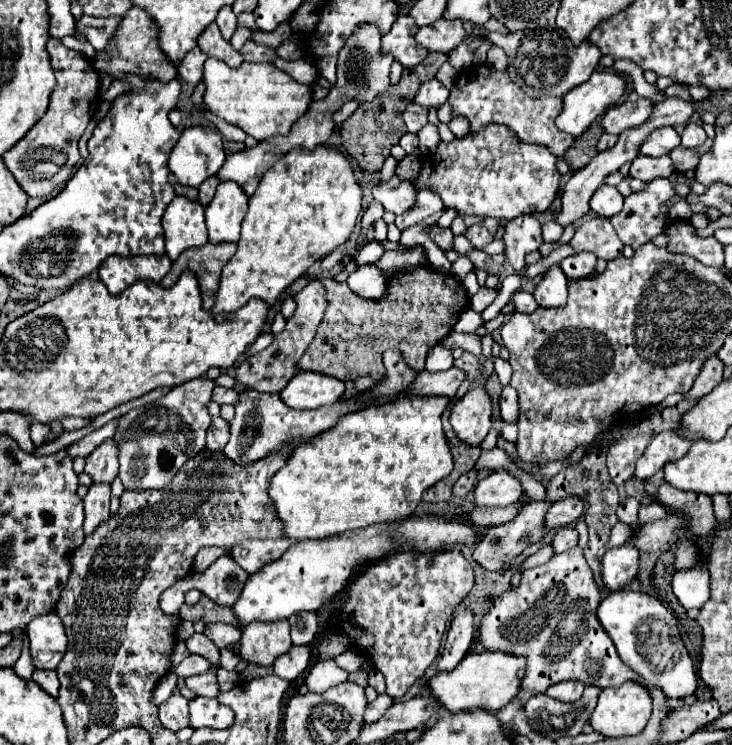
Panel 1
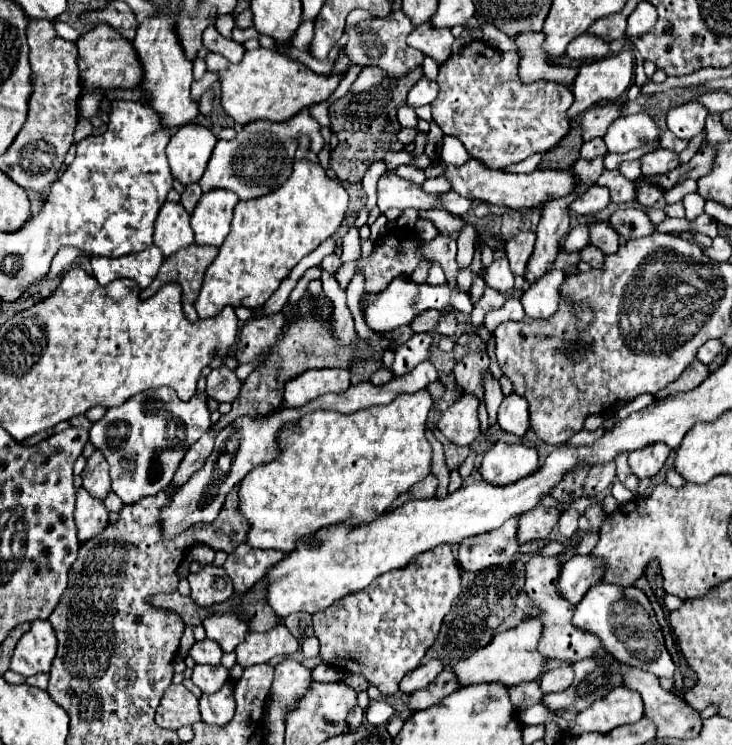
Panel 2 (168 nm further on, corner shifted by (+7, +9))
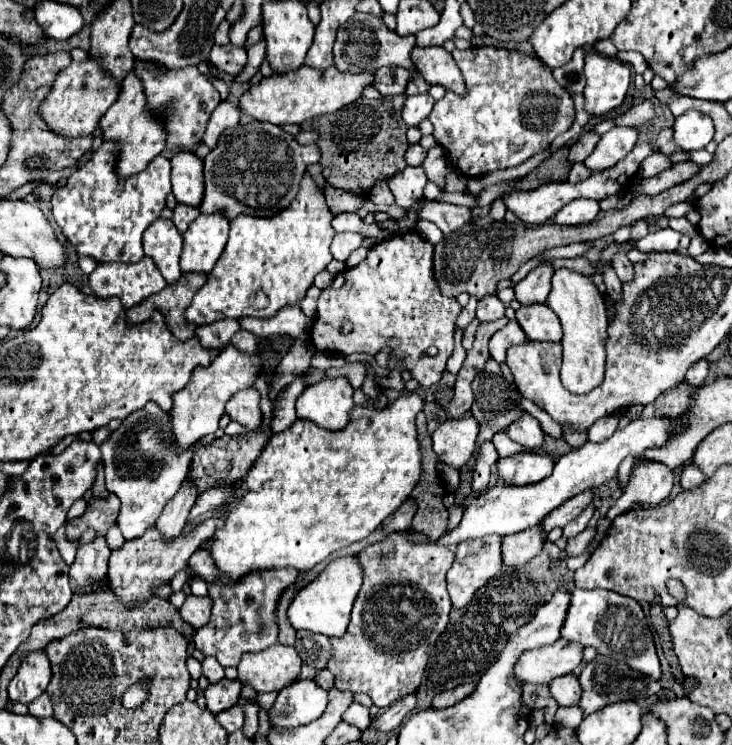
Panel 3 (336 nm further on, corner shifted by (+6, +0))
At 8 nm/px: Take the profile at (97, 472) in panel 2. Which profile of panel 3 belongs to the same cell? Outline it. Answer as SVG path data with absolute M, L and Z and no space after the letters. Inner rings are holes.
M108 494L106 498L94 496L86 506L84 516L80 516L78 520L72 520L72 526L66 528L68 540L80 538L82 530L88 526L92 526L98 534L106 534L106 530L116 522L118 510L120 510L118 496L112 496L112 494ZM74 530L78 530L78 532L74 532Z

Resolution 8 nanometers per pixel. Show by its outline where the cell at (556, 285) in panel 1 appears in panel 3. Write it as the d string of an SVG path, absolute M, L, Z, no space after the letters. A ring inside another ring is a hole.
M546 304L520 306L516 310L516 320L530 340L550 340L550 342L562 340L558 316L554 316L554 312L550 312Z

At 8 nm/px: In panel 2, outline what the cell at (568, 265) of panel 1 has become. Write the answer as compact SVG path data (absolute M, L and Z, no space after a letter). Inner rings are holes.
M589 245L589 247L585 247L585 249L581 251L581 261L589 263L593 269L603 269L603 261L605 261L605 255L603 255L603 253L601 253L597 247Z

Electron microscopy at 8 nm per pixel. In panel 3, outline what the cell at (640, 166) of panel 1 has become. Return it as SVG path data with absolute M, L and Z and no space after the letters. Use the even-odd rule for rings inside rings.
M678 162L678 164L670 166L668 170L656 174L652 178L642 180L642 192L644 194L658 194L658 192L662 192L666 188L672 188L672 186L692 178L698 170L700 170L700 166L694 164L694 162Z

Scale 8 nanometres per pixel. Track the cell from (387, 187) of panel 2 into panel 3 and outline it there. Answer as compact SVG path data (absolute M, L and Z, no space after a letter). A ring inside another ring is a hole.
M416 200L418 206L418 218L434 222L444 234L456 232L460 226L472 220L472 212L466 206L456 206L448 202L436 202L436 200Z

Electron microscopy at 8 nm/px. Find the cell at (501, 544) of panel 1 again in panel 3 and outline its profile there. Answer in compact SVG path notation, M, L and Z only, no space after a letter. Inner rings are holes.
M486 536L486 538L478 538L478 540L466 540L462 544L458 544L458 552L456 552L456 560L448 572L448 592L450 592L450 600L454 604L454 608L462 608L466 606L474 592L484 586L492 576L496 576L502 568L502 536Z

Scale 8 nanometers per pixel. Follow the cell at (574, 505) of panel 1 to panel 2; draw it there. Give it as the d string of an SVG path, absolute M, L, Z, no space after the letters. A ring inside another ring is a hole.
M545 505L535 507L533 511L527 511L525 515L519 517L519 523L517 523L517 543L523 545L527 541L549 537L549 533L557 525L559 515L561 511Z

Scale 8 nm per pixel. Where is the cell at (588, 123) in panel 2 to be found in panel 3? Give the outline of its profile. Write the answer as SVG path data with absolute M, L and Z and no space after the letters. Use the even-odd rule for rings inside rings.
M594 130L582 134L578 138L578 142L572 144L572 148L570 148L570 162L584 162L596 148L598 140L600 140L600 134L596 134Z

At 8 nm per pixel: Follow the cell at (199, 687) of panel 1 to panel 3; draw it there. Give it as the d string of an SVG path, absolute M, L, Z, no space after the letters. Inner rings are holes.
M222 678L218 684L208 684L208 688L202 692L206 698L206 708L216 714L234 706L238 702L240 688L242 684L238 684L238 680L228 678Z

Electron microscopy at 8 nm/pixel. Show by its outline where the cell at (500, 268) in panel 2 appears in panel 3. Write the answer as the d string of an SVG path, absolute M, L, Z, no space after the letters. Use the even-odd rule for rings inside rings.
M494 294L494 296L484 296L480 302L478 302L478 310L476 310L476 318L480 322L490 322L490 320L496 320L500 316L504 316L504 302Z

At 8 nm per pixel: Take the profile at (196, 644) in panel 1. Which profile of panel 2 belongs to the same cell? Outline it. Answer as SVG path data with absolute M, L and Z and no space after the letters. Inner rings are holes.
M205 639L191 647L191 657L195 663L201 663L201 665L219 665L223 651L221 647L217 647L217 643Z

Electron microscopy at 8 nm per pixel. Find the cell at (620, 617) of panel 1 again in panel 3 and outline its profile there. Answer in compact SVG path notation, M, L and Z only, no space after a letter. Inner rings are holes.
M574 588L566 622L562 626L562 638L574 640L584 648L592 646L602 656L614 656L614 660L622 660L630 664L630 668L646 672L646 676L650 676L652 680L662 680L662 668L656 656L654 636L650 632L642 606L636 600L618 596L618 592Z

